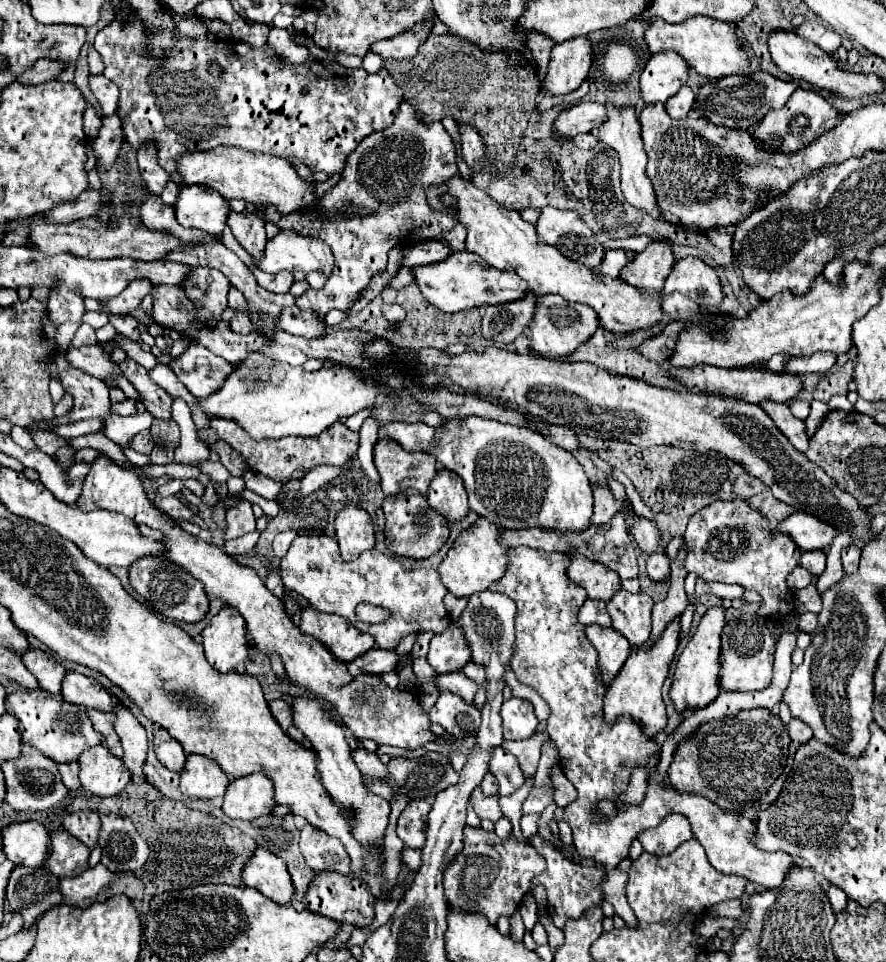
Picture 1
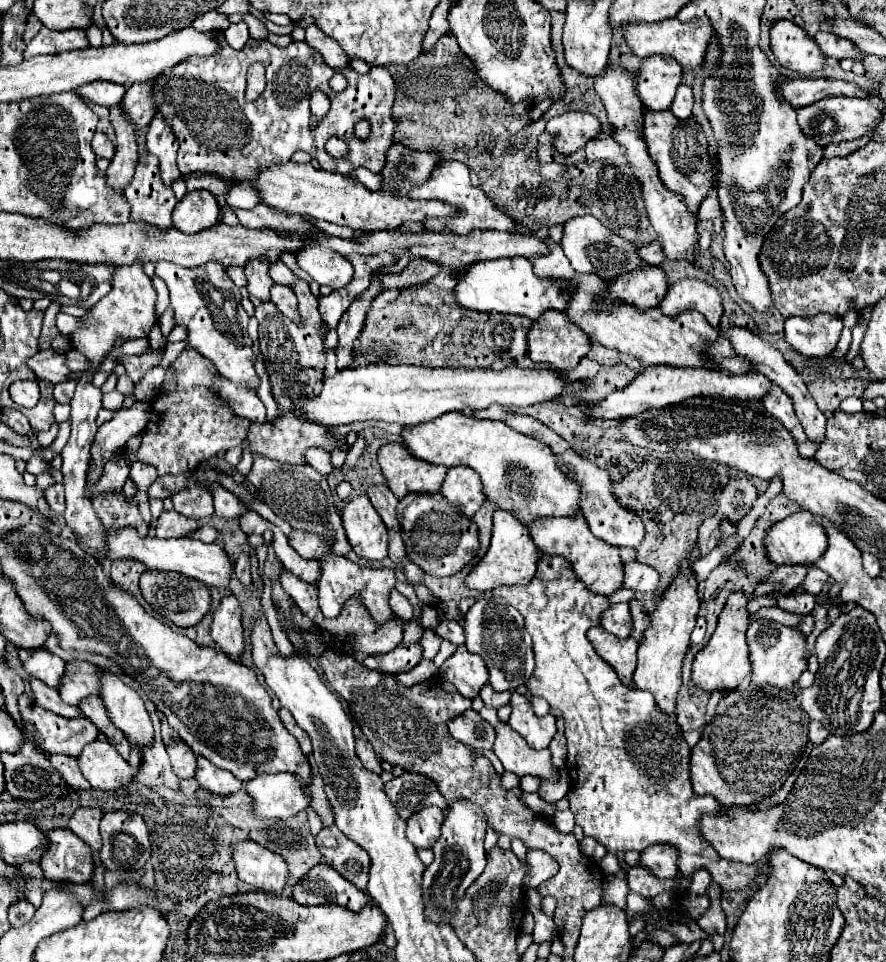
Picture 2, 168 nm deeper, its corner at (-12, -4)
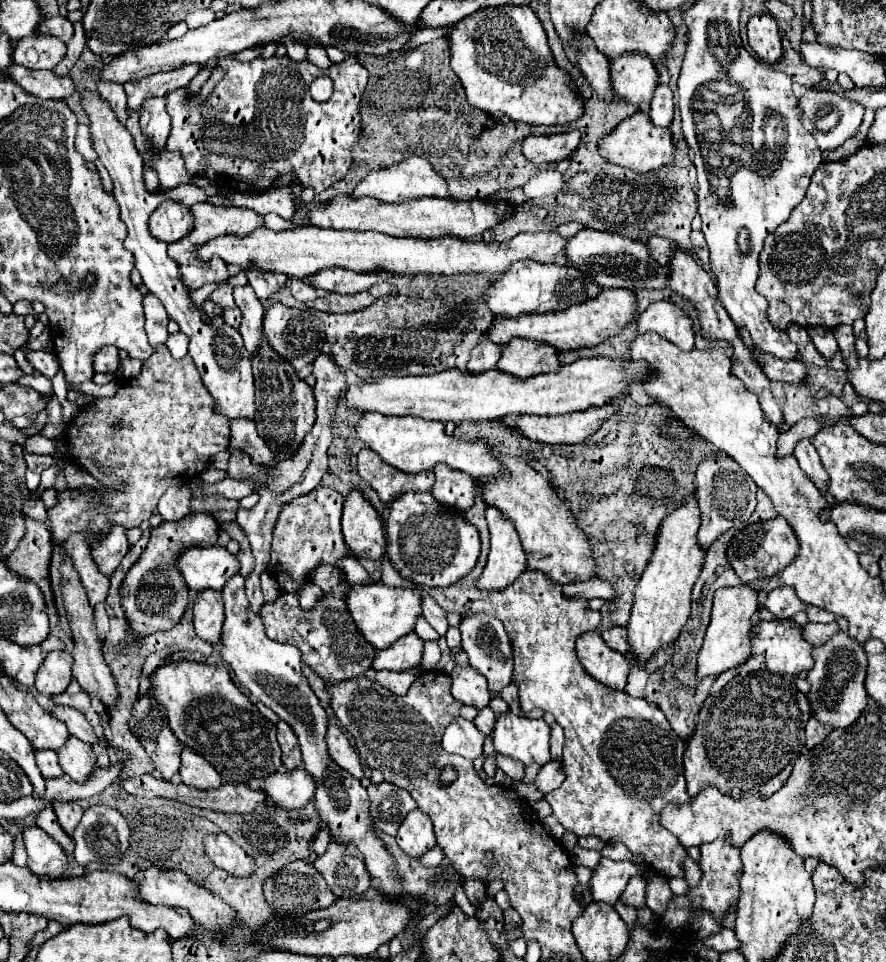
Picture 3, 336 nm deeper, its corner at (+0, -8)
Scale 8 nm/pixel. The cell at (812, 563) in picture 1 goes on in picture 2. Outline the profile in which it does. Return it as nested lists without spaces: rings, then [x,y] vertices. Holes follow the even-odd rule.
[[[814,565],[808,567],[808,575],[804,579],[804,587],[806,587],[806,593],[812,593],[812,595],[818,595],[822,591],[822,587],[828,583],[828,575],[822,573],[822,569],[816,569]]]

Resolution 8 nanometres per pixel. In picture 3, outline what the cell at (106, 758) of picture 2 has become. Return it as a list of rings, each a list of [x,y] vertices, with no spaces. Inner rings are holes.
[[[68,737],[68,743],[64,743],[64,747],[56,749],[58,755],[58,763],[64,769],[64,773],[68,773],[74,781],[86,781],[90,777],[90,773],[94,771],[94,761],[96,755],[92,751],[92,745],[80,741],[78,737]]]

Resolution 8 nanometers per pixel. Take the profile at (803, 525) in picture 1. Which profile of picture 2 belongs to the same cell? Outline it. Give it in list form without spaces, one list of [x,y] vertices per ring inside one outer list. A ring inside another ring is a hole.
[[[808,511],[794,513],[778,521],[766,537],[766,551],[776,565],[810,565],[824,555],[826,533]]]

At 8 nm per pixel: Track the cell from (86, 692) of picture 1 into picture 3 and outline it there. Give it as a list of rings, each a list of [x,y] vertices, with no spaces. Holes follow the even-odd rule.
[[[52,651],[36,673],[36,689],[42,695],[62,693],[72,679],[72,655],[68,651]]]

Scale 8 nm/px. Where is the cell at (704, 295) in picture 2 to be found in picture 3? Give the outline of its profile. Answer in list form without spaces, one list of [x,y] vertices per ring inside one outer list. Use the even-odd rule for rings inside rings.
[[[670,301],[652,303],[638,317],[638,333],[650,331],[672,341],[682,351],[690,351],[694,347],[694,329],[690,317]]]

